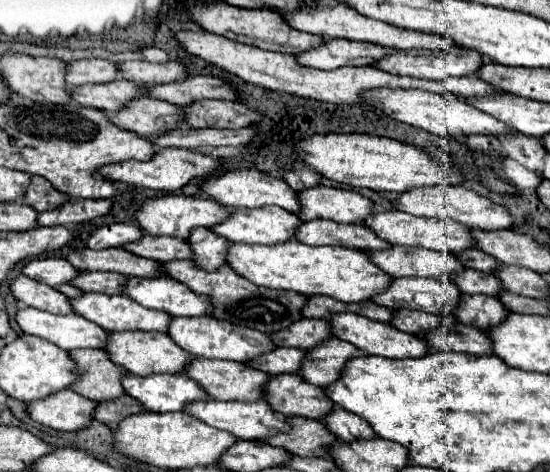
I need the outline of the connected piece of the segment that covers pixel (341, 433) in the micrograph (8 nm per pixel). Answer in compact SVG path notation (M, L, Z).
M340 406L334 412L330 412L322 422L344 442L376 438L376 434L372 434L372 426L368 426L362 418L356 418L356 414L348 414L348 410Z

